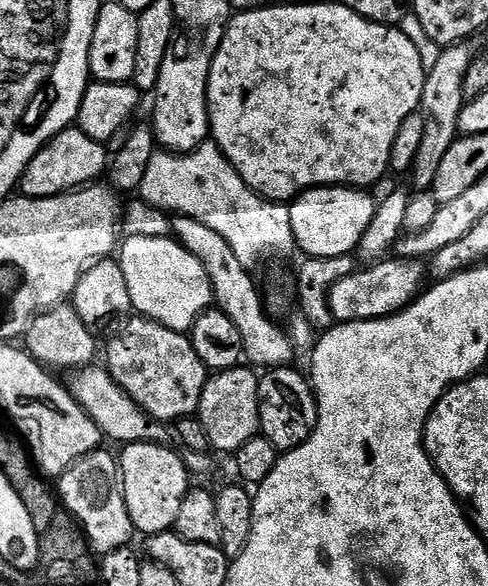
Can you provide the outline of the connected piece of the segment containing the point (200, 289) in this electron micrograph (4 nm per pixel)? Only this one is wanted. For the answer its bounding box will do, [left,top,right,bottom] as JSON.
[119,236,214,334]

